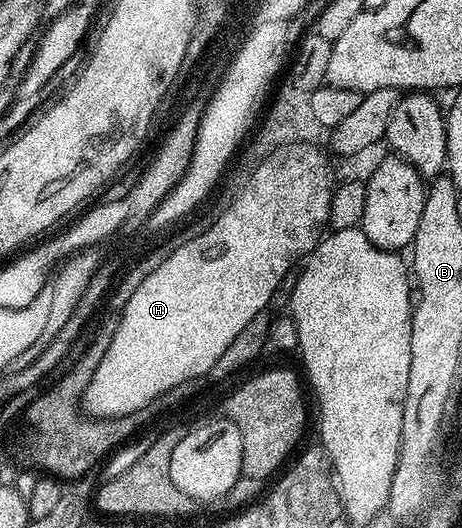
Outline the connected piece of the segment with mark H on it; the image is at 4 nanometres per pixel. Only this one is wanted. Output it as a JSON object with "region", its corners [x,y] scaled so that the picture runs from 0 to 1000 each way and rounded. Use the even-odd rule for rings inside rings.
{"region":[[[604,284],[600,301],[582,303],[563,320],[537,369],[468,432],[450,436],[442,451],[370,472],[310,521],[314,527],[297,538],[294,551],[290,542],[275,559],[268,574],[277,574],[258,589],[262,614],[182,742],[182,784],[201,794],[268,790],[316,775],[379,729],[439,718],[455,706],[472,678],[496,669],[532,614],[587,581],[597,547],[623,517],[634,517],[632,502],[665,491],[693,458],[710,428],[723,358],[712,303],[708,290],[686,295],[684,284]]]}

